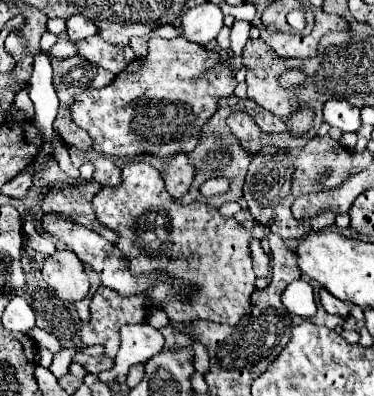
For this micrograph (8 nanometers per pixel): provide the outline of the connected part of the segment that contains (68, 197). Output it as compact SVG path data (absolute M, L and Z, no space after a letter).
M88 182L88 184L80 184L80 186L60 186L60 188L52 188L46 198L42 200L42 212L62 212L64 216L68 216L70 220L98 232L100 236L112 236L112 232L102 226L92 210L92 196L98 192L98 184Z

